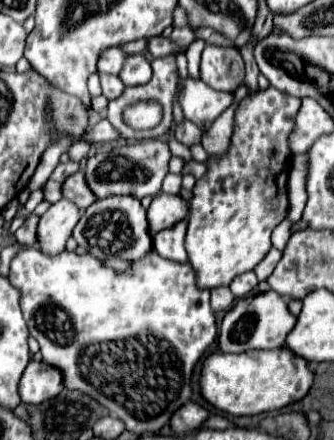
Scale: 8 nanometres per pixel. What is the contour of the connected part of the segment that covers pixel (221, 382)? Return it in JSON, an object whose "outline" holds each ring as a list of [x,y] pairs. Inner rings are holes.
{"outline":[[[286,346],[278,350],[248,350],[242,354],[214,352],[204,362],[200,390],[202,396],[218,410],[234,416],[254,416],[300,402],[314,380],[310,370],[310,364],[302,362],[302,358],[294,358]]]}

